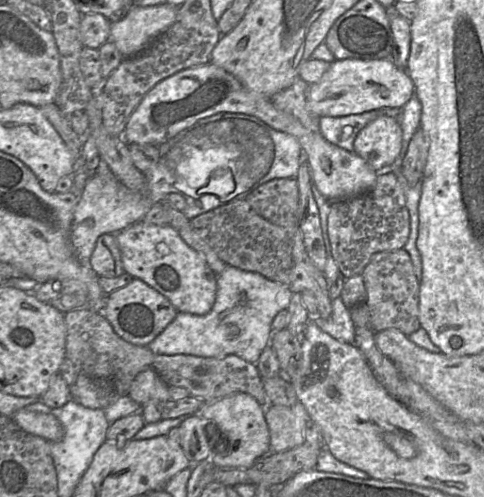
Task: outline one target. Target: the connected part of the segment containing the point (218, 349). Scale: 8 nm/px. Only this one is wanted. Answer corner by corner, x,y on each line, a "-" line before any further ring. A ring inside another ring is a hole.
225,265
217,275
216,298
212,309
205,315
177,312
175,318
146,347
154,355
192,355
198,357
224,358
235,355
255,364
262,351
270,344
273,334
272,321
283,309
287,309
293,292
283,283
272,281
257,272
250,272

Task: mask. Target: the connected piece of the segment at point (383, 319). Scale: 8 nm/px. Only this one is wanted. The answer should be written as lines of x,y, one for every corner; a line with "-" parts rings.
403,248
375,253
361,276
367,292
366,304
370,313
370,329
373,332
397,329
409,336
419,329
419,283
410,256

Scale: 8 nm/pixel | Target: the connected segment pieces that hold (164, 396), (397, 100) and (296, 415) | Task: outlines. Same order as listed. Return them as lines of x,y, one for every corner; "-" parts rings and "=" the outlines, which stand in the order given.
151,368
137,374
127,396
141,406
152,399
157,399
160,403
170,400
168,386
=
390,58
375,60
335,60
322,78
309,85
307,105
317,117
341,117
382,109
404,107
414,93
414,85
405,69
394,65
=
301,402
292,406
269,404
265,407
264,417
270,436
270,452
283,452
305,442
309,415

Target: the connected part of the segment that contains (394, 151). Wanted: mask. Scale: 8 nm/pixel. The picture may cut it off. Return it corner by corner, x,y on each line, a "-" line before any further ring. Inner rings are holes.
382,115
357,134
353,152
376,172
390,167
402,149
402,129
396,118

